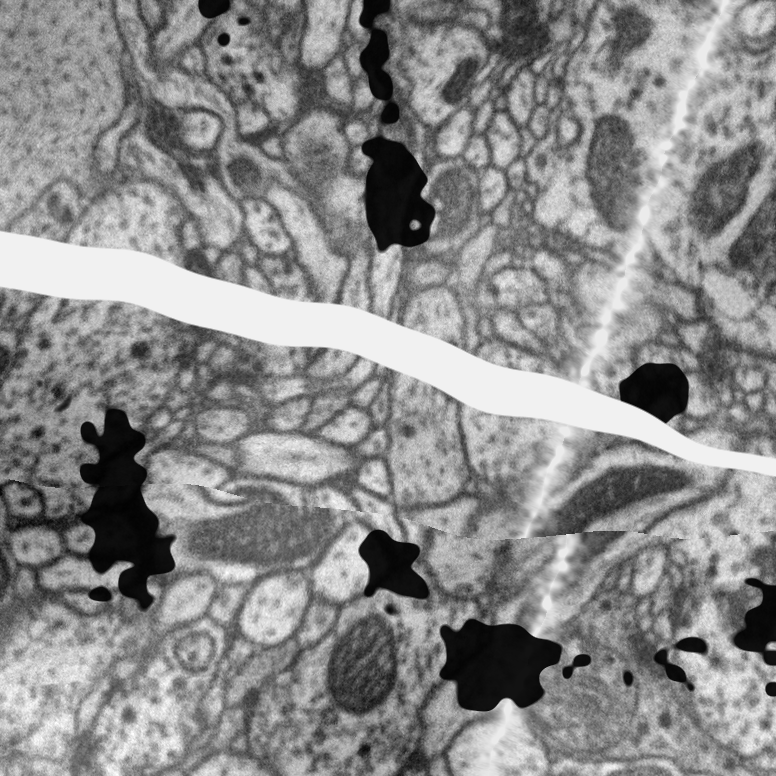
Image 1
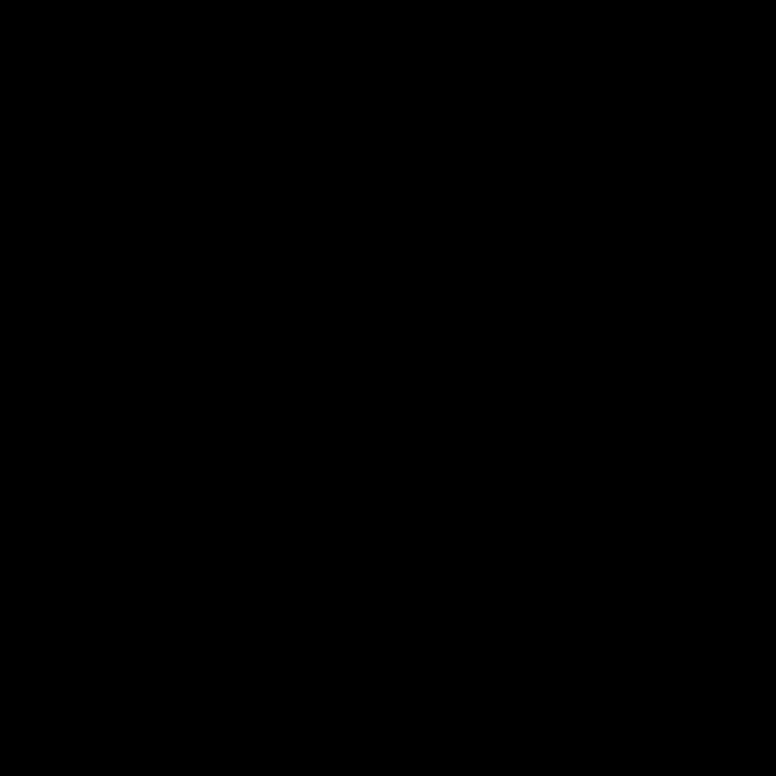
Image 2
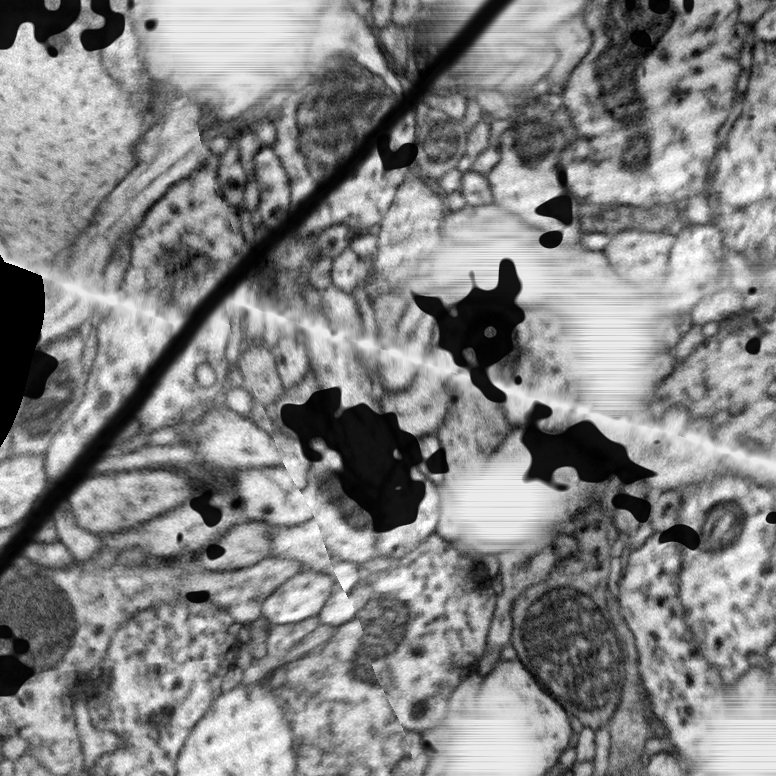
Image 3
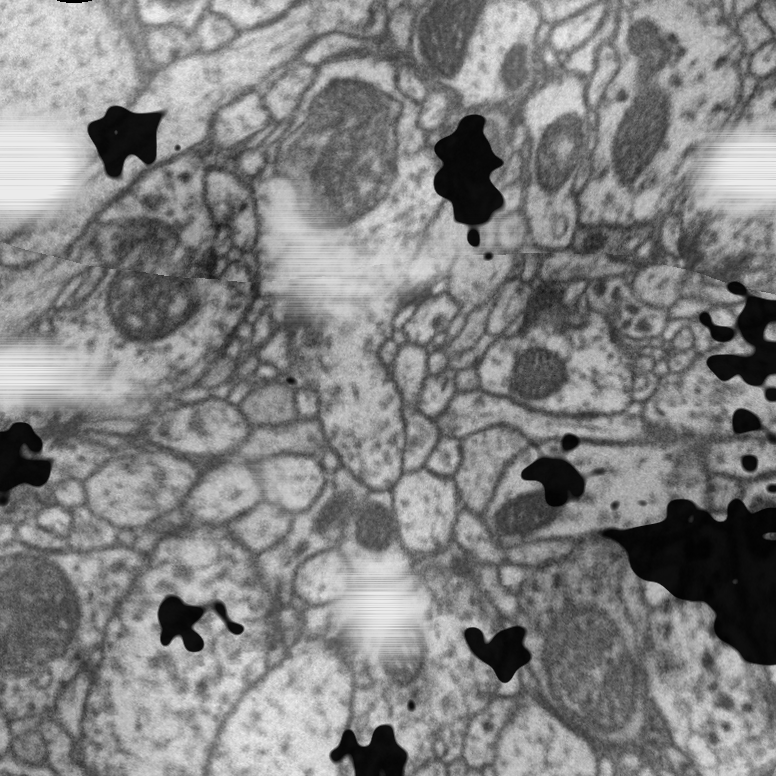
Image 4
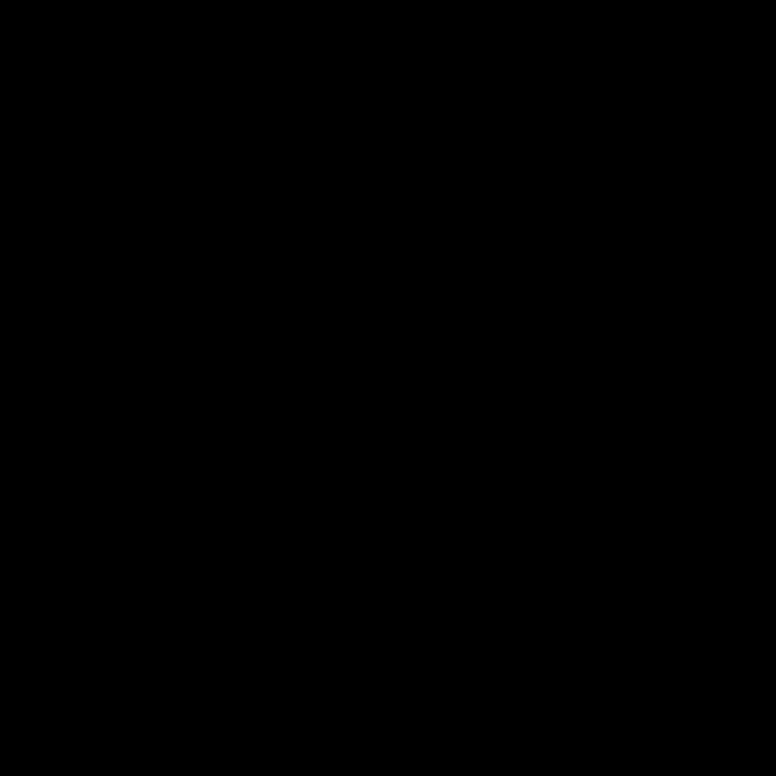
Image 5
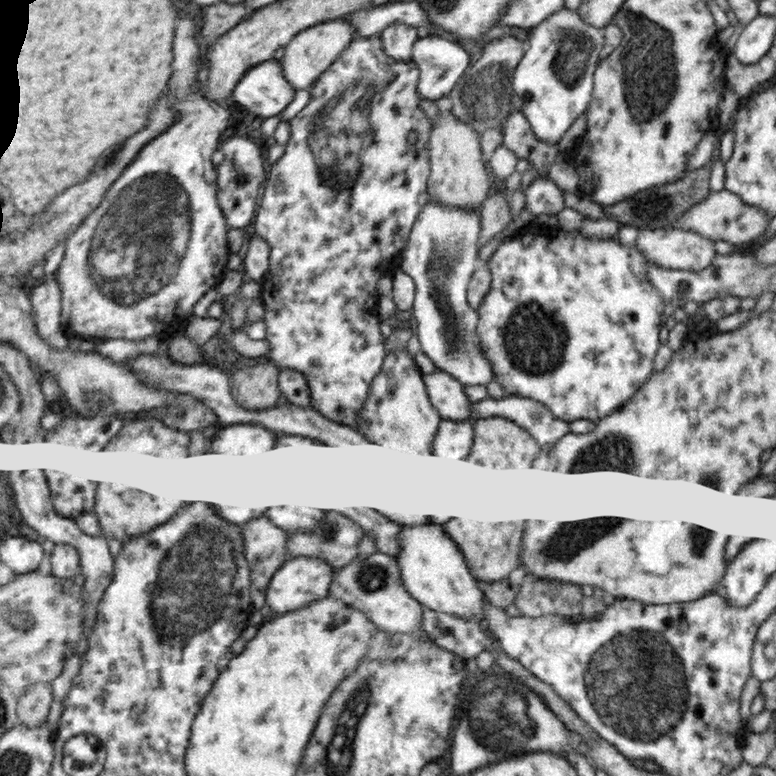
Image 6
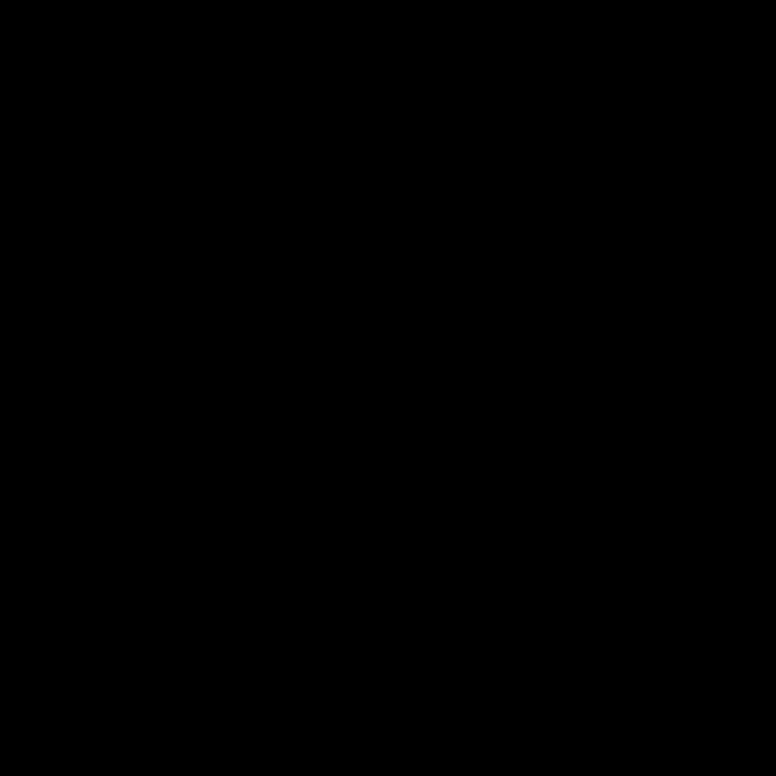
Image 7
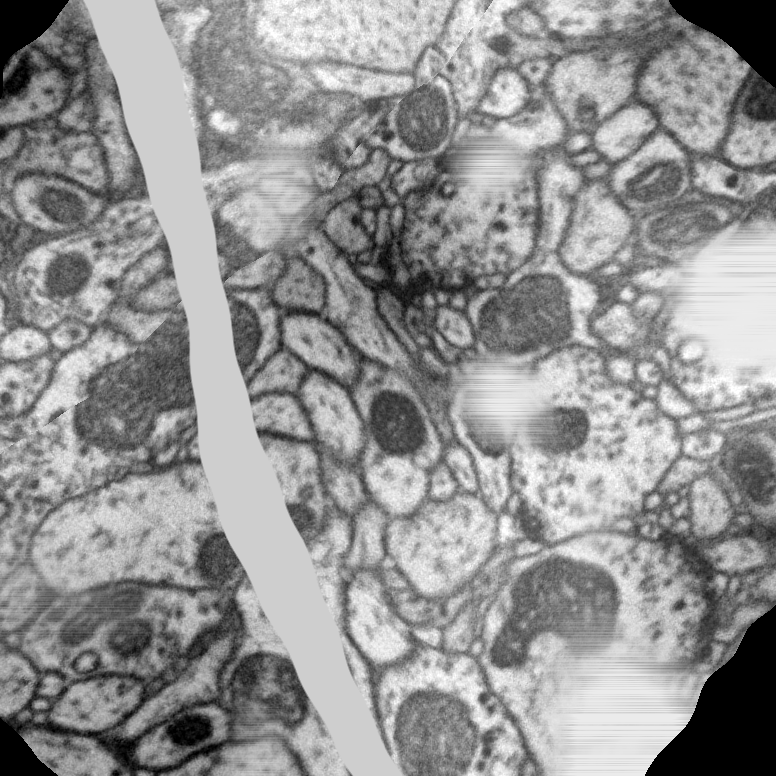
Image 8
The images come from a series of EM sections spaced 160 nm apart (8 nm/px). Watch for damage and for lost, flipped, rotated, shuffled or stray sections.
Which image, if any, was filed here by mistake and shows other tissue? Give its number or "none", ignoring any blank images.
none

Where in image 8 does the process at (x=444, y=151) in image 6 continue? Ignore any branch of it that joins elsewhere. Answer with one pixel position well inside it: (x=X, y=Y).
(x=602, y=230)

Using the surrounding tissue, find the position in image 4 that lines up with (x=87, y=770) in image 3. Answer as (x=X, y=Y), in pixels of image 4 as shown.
(x=90, y=762)

